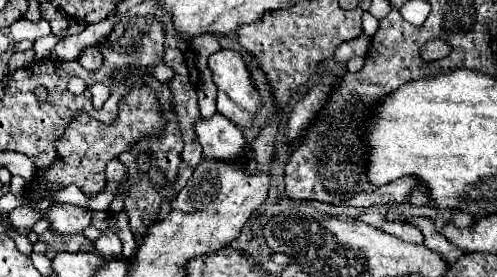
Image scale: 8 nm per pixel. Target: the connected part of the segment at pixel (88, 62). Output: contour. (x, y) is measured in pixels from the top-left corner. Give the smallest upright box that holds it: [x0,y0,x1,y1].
[78,47,104,71]

